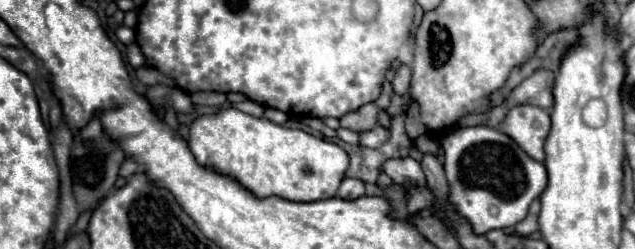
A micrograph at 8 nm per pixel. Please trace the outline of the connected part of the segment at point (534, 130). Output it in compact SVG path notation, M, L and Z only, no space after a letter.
M515 106L509 110L499 130L511 136L533 160L545 162L543 144L551 130L549 112L537 106Z

